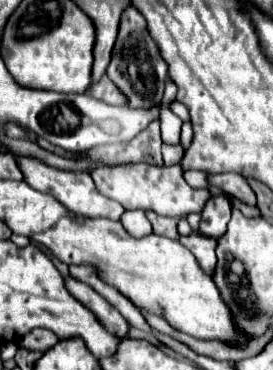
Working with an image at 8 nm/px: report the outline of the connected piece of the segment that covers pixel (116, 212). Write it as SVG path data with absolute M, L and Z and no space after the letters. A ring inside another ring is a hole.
M20 156L18 158L18 166L22 168L22 174L24 174L24 182L30 184L34 190L38 192L46 192L46 194L52 194L68 212L76 214L76 216L82 216L82 218L108 218L108 220L120 220L120 216L124 214L124 208L122 204L118 204L116 200L112 198L106 198L102 196L90 174L86 172L64 172L64 170L58 170L58 168L52 168L36 158L30 158L30 156Z

